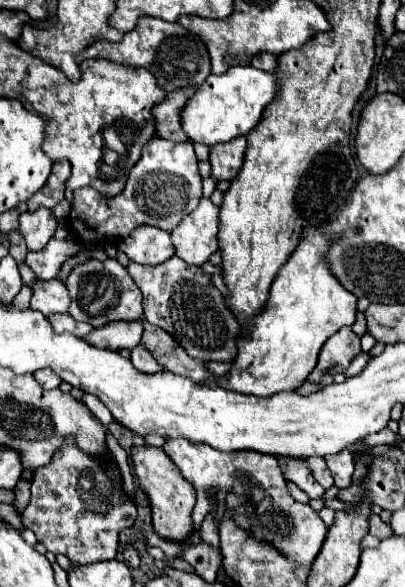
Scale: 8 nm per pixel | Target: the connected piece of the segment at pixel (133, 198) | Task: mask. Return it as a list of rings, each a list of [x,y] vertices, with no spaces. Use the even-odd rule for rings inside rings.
[[[151,139],[141,159],[133,165],[125,189],[115,197],[105,197],[97,189],[83,187],[73,191],[71,213],[67,227],[83,243],[95,243],[103,237],[127,237],[139,225],[153,225],[163,231],[173,231],[183,217],[187,217],[201,199],[201,175],[191,141],[173,143],[165,139]]]

